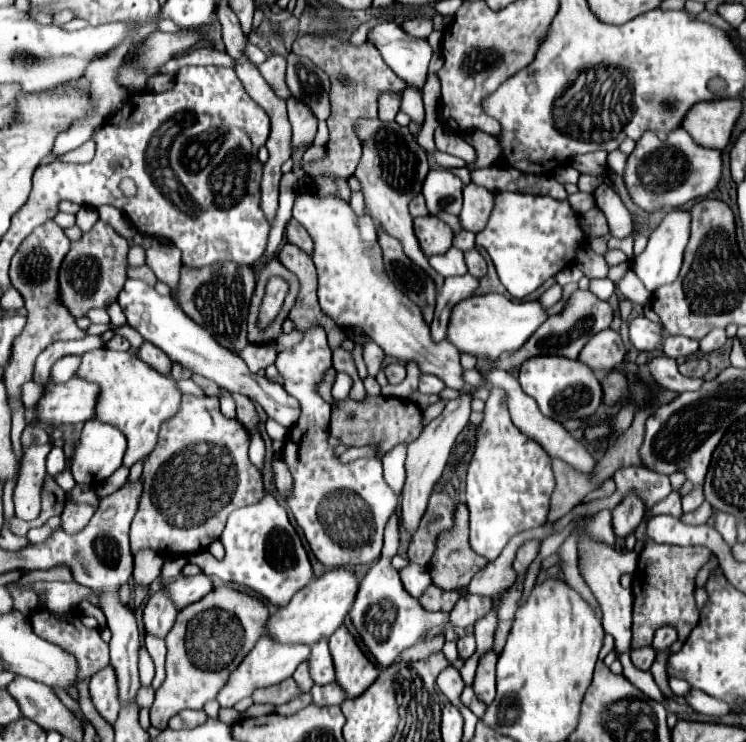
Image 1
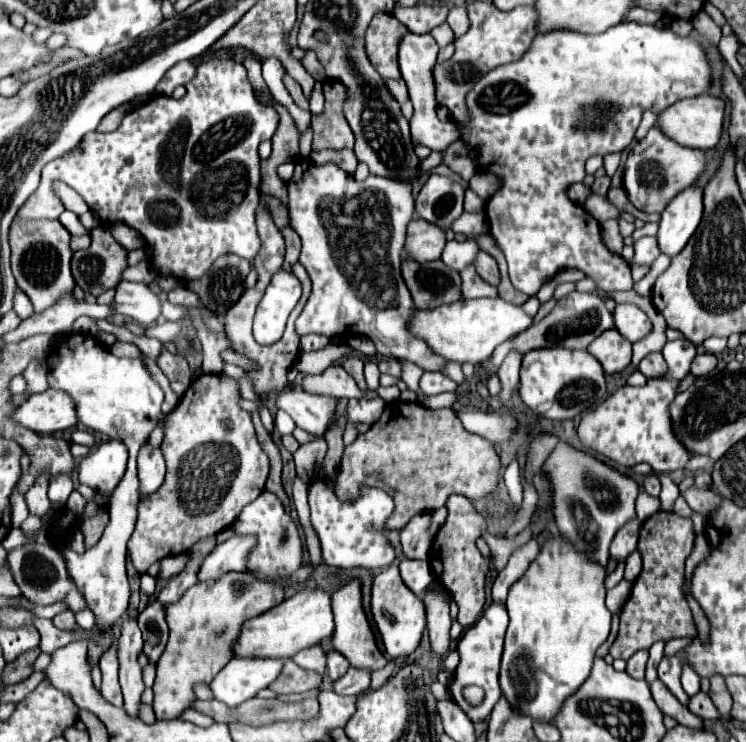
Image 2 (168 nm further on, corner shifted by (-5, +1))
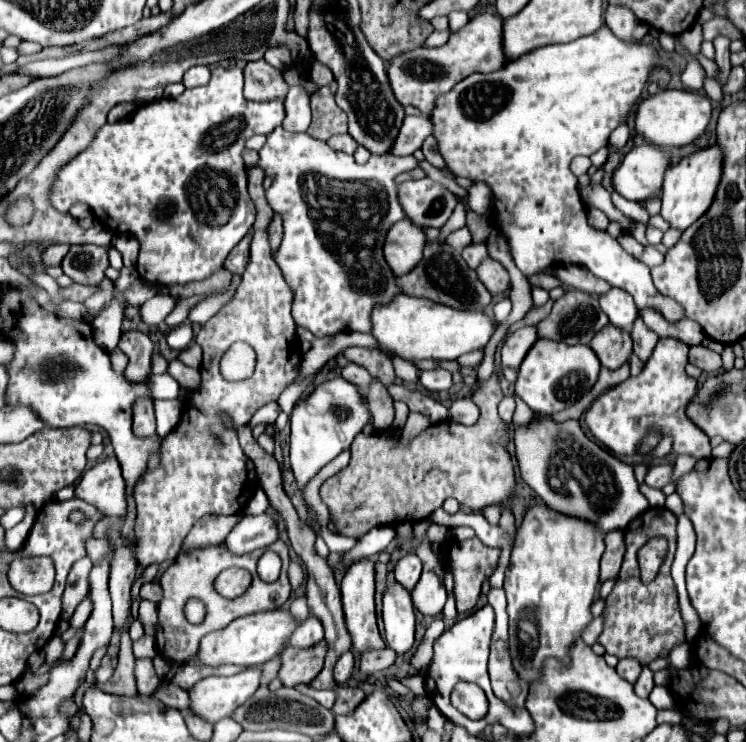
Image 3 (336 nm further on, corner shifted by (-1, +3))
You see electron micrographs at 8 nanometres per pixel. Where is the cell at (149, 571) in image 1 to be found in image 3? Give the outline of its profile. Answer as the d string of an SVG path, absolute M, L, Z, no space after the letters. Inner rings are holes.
M148 582L148 584L142 584L140 588L140 598L148 598L152 602L158 602L162 596L162 588L158 582Z

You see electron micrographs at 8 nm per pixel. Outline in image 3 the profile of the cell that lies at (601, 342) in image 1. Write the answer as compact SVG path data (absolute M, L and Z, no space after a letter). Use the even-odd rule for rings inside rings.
M608 324L600 332L596 332L596 336L590 342L590 348L596 352L602 366L616 370L624 362L628 362L632 354L632 338L626 330Z

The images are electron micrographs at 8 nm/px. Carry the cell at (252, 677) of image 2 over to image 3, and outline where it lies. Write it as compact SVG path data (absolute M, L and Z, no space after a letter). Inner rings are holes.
M248 668L234 676L206 676L190 690L190 712L210 724L230 716L260 686L260 668Z

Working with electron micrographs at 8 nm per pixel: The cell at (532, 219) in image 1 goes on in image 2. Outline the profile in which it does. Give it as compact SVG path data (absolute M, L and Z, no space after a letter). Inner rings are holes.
M622 22L622 26L612 26L602 34L582 34L562 28L538 34L524 58L498 66L476 82L468 92L472 122L458 124L458 128L462 140L480 150L480 170L502 178L502 188L488 202L488 220L490 234L508 262L510 280L516 290L536 296L546 280L564 268L586 272L606 292L632 288L628 262L602 244L598 220L570 202L566 188L584 180L584 162L590 156L626 150L646 108L658 116L676 100L706 94L710 84L712 66L708 54L694 36L680 36L670 28L638 22Z

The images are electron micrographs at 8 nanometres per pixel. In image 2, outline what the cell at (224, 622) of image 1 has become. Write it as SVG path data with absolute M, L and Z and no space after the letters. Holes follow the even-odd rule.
M232 572L226 574L224 578L220 578L220 582L198 582L192 588L188 588L188 594L184 594L184 598L180 598L180 602L176 602L176 606L168 606L166 610L166 622L170 626L170 640L168 646L160 658L160 662L156 664L158 668L158 676L154 682L154 712L158 720L172 720L172 718L180 718L180 714L192 706L192 702L196 702L196 694L194 694L194 686L196 684L210 684L212 678L232 660L232 650L236 640L240 638L240 630L242 624L250 618L256 618L264 612L268 612L272 606L280 604L284 600L284 592L280 584L272 584L272 582L264 582L258 580L254 574L248 572ZM240 584L242 590L236 590L234 586Z

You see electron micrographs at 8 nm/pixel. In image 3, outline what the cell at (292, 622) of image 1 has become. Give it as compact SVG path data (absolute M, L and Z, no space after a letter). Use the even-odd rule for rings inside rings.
M270 610L258 612L250 616L236 618L224 630L212 632L200 640L200 650L196 654L194 664L200 666L222 666L222 664L238 664L238 666L262 666L272 656L280 652L284 640L296 630L296 622L288 610Z

